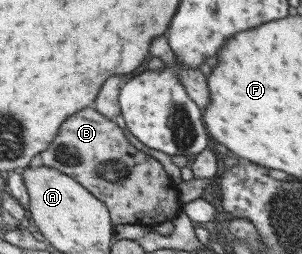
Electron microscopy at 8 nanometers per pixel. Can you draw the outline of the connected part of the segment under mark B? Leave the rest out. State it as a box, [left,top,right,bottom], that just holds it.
[39,108,182,227]

